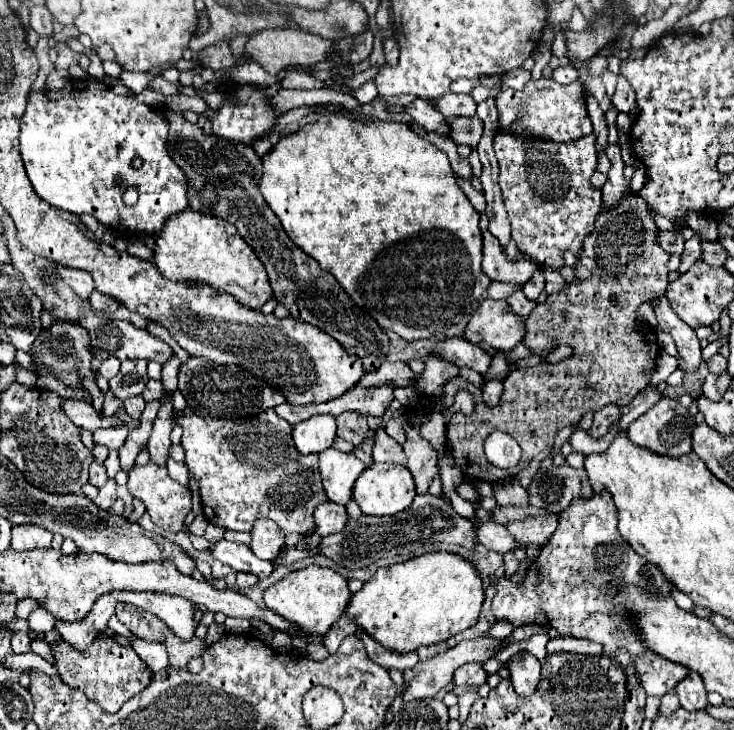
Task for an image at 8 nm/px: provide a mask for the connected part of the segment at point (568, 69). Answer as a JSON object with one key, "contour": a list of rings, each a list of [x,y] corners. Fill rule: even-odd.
{"contour":[[[558,66],[558,68],[554,70],[554,80],[562,82],[562,84],[570,84],[570,82],[578,80],[578,72],[576,72],[576,68],[572,68],[572,66]]]}

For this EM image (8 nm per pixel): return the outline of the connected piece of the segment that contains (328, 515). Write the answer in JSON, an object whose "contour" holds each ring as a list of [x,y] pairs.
{"contour":[[[324,502],[314,510],[314,520],[316,520],[316,534],[324,538],[332,532],[340,532],[340,528],[348,524],[348,512],[346,506],[340,506],[336,502]]]}

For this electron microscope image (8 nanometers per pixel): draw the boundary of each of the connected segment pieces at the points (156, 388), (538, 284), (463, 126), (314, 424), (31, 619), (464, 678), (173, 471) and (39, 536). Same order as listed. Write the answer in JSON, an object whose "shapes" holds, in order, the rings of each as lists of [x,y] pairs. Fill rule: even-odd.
{"shapes":[[[[148,380],[146,388],[142,392],[142,396],[144,396],[146,402],[150,402],[150,400],[162,400],[164,394],[166,394],[166,390],[164,390],[162,382],[158,382],[158,380]]],[[[536,270],[534,276],[532,276],[532,280],[528,280],[528,282],[522,286],[522,292],[524,292],[530,300],[536,300],[542,290],[544,290],[544,274],[542,274],[542,270]]],[[[456,116],[456,118],[446,118],[452,132],[450,132],[450,138],[456,142],[456,144],[466,144],[466,146],[472,146],[476,148],[480,136],[482,136],[482,130],[484,130],[484,124],[482,120],[478,120],[478,116],[474,118],[464,118],[464,116]]],[[[328,414],[312,416],[294,426],[292,438],[300,454],[312,454],[312,452],[318,454],[332,446],[336,438],[336,418]]],[[[42,608],[34,610],[28,616],[28,626],[34,632],[50,632],[50,630],[54,630],[54,624],[56,624],[56,618],[54,616],[48,616],[48,612],[44,612]]],[[[464,664],[464,668],[458,668],[454,674],[454,684],[480,686],[486,680],[488,680],[488,672],[484,670],[484,664]]],[[[168,458],[168,462],[166,462],[166,470],[168,470],[168,474],[170,474],[174,480],[180,480],[180,484],[184,484],[184,486],[190,484],[188,468],[186,468],[184,464],[178,464],[178,462],[174,462],[172,458]]],[[[14,526],[12,528],[12,548],[14,550],[34,550],[50,548],[52,532],[40,526]]]]}

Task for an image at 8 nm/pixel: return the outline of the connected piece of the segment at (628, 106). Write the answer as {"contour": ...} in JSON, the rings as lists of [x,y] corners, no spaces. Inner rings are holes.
{"contour":[[[618,76],[618,84],[616,84],[616,92],[612,96],[612,102],[614,102],[614,108],[620,110],[620,112],[626,112],[626,114],[632,114],[634,112],[634,104],[636,104],[636,96],[632,92],[632,86],[628,84],[628,80],[624,80],[624,76]]]}

